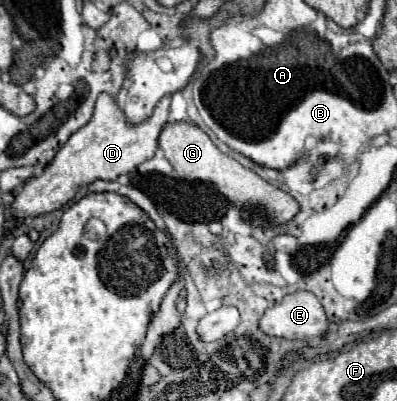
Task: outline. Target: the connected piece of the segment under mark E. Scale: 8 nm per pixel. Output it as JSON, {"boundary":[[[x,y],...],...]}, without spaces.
{"boundary":[[[305,290],[287,294],[279,304],[267,308],[259,320],[259,328],[267,336],[287,340],[319,338],[327,332],[329,320],[321,302]]]}

